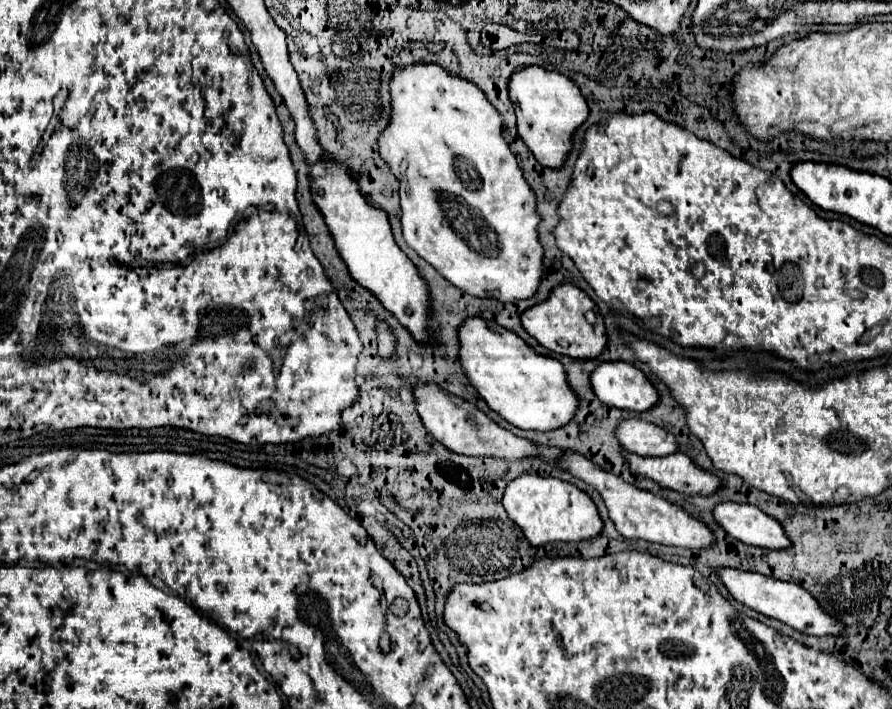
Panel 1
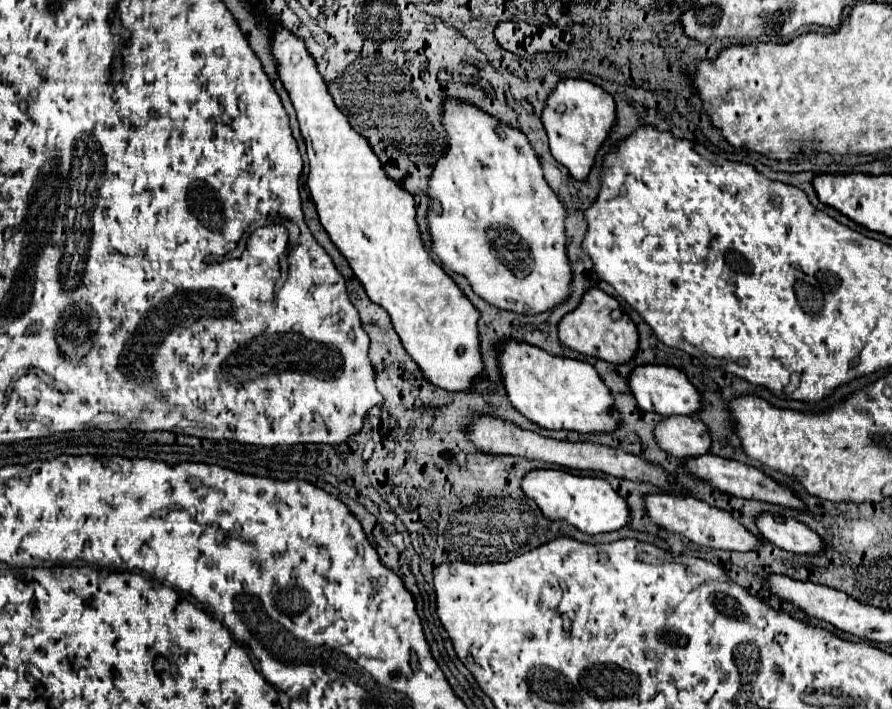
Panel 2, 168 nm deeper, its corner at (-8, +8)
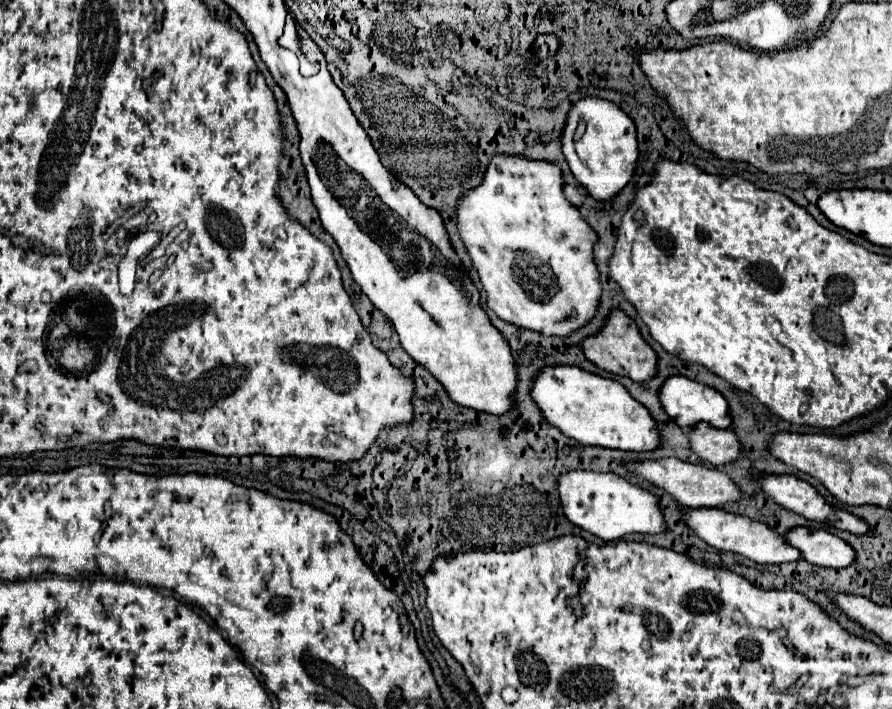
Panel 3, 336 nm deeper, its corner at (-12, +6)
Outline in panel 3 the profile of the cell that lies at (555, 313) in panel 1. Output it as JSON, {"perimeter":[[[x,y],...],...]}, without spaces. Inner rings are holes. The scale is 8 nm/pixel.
{"perimeter":[[[613,310],[605,328],[597,334],[591,336],[583,342],[583,348],[587,352],[587,358],[597,364],[599,368],[619,374],[619,376],[627,376],[635,382],[647,382],[657,374],[657,354],[655,350],[649,346],[649,342],[645,342],[645,338],[641,336],[637,324],[621,310]]]}

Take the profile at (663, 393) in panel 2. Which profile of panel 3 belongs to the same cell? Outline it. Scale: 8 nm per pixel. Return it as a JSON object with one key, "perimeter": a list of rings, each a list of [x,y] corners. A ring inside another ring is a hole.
{"perimeter":[[[671,376],[659,390],[659,396],[661,396],[667,416],[671,416],[671,420],[675,424],[679,424],[681,428],[693,428],[699,422],[707,422],[713,428],[729,428],[731,426],[727,400],[715,388],[711,388],[707,384],[693,382],[685,376]]]}

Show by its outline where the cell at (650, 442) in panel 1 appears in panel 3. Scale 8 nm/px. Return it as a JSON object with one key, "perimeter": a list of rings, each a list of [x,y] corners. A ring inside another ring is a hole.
{"perimeter":[[[697,424],[689,430],[689,442],[691,450],[713,466],[735,462],[741,452],[741,442],[731,428],[717,430],[709,424]]]}

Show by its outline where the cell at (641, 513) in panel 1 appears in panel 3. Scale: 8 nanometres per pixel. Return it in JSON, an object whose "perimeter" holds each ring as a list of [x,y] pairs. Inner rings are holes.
{"perimeter":[[[703,508],[703,510],[693,510],[691,514],[687,514],[685,520],[689,528],[695,530],[695,534],[701,540],[705,540],[709,546],[717,550],[729,550],[729,552],[743,554],[745,558],[751,558],[759,564],[783,564],[783,562],[793,562],[801,558],[801,552],[797,552],[797,548],[787,544],[783,536],[773,532],[767,524],[757,522],[747,516],[731,514],[731,512],[717,510],[717,508]]]}

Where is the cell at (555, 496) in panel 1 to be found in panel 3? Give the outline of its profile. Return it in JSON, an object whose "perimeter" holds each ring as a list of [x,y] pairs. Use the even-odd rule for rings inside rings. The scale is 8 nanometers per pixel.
{"perimeter":[[[571,470],[559,478],[559,496],[563,512],[569,522],[599,536],[605,542],[619,540],[625,534],[661,534],[667,532],[667,524],[655,494],[643,490],[637,484],[613,472],[587,472]]]}

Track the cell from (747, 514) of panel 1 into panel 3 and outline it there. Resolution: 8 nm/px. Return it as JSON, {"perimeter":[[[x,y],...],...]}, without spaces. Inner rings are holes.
{"perimeter":[[[793,528],[785,538],[811,564],[827,568],[847,568],[855,562],[855,550],[843,538],[831,532]]]}

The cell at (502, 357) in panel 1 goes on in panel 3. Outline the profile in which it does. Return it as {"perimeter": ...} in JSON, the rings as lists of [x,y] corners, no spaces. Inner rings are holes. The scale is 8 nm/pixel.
{"perimeter":[[[547,366],[537,374],[531,396],[539,404],[547,422],[585,446],[627,452],[651,452],[661,446],[661,434],[659,428],[655,428],[657,424],[651,412],[631,398],[631,394],[615,380],[583,372],[575,366]]]}

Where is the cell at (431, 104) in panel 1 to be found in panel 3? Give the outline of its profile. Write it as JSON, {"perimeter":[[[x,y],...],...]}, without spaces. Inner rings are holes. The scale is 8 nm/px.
{"perimeter":[[[493,156],[483,184],[459,200],[459,234],[487,290],[487,306],[505,322],[535,330],[543,336],[567,338],[593,320],[601,298],[601,280],[593,262],[597,232],[581,218],[563,194],[563,172],[557,164],[523,160],[521,156]]]}

